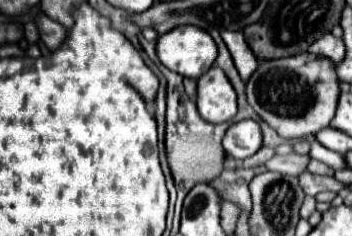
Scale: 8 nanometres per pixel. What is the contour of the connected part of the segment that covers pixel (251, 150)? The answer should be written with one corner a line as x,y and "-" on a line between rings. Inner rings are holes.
253,119
233,123
223,137
225,153
235,159
247,159
247,157
255,155
259,151
261,143
263,143
261,129

